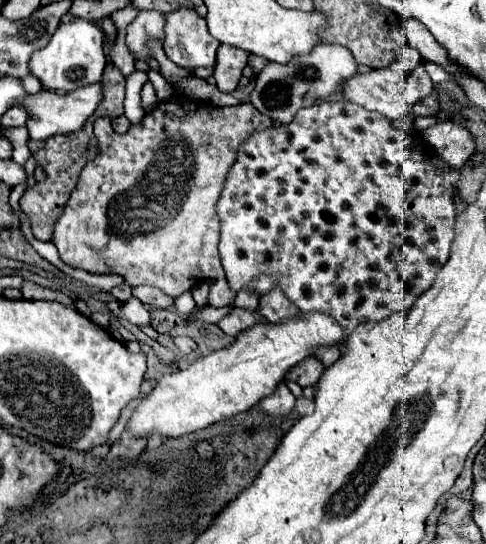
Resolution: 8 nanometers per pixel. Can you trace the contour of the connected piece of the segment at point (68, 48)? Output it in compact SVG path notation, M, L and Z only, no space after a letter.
M74 17L68 23L60 23L56 33L50 37L48 45L32 55L30 69L32 75L36 75L42 81L42 87L48 91L64 89L72 91L80 85L90 85L102 79L102 73L106 69L106 55L102 51L104 43L104 31L88 19Z

